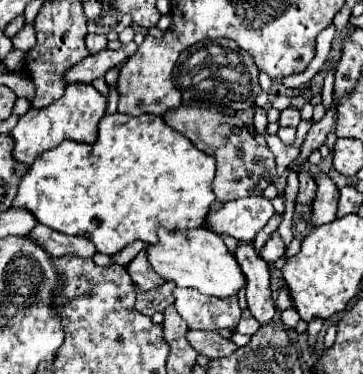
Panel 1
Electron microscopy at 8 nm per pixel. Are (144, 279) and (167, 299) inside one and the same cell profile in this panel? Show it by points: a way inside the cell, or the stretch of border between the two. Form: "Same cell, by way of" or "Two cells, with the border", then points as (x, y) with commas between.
Two cells, with the border (134, 286), (138, 286), (140, 290), (146, 292), (158, 286), (161, 286), (163, 284), (163, 281)

